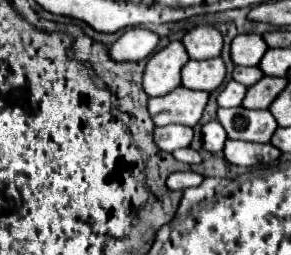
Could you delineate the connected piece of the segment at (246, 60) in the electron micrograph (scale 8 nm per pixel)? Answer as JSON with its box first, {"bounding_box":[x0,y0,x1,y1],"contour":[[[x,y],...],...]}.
{"bounding_box":[232,34,266,66],"contour":[[[240,34],[232,40],[232,60],[238,66],[258,66],[266,50],[260,34]]]}

